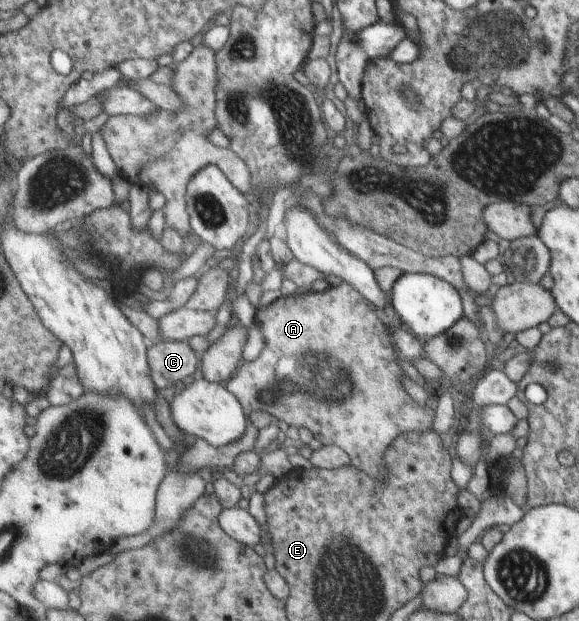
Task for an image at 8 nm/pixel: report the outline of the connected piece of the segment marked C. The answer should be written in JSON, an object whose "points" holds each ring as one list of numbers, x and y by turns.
{"points":[[163,340,148,351,151,377,161,393,171,394,191,380,201,366,200,354,187,340]]}

